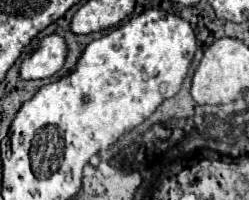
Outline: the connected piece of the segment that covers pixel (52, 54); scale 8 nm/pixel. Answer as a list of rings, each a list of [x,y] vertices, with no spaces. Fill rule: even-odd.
[[[48,35],[40,41],[40,47],[24,57],[20,65],[20,79],[46,79],[52,77],[66,59],[66,43],[60,35]]]

